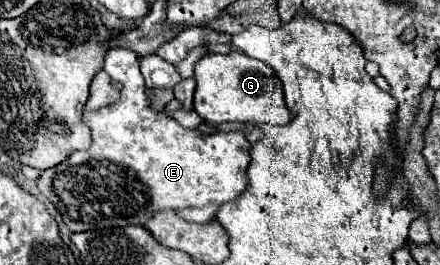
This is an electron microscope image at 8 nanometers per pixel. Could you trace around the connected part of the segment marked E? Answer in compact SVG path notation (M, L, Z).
M110 49L106 53L106 57L104 57L104 71L113 80L121 82L123 87L120 101L114 103L114 105L102 107L98 111L84 111L82 113L82 121L84 121L84 125L90 127L90 133L92 133L92 145L90 145L90 149L86 149L86 151L74 151L66 161L58 163L56 167L50 167L50 169L42 171L40 177L38 177L38 191L56 205L58 213L62 215L64 223L68 225L68 229L72 233L76 233L76 231L90 231L90 229L108 229L108 227L128 227L128 225L140 225L140 227L144 227L154 217L154 213L158 209L174 209L176 215L182 217L188 223L202 223L204 225L204 223L214 221L216 219L216 211L220 209L220 205L226 203L226 201L236 199L248 187L246 169L250 165L250 143L246 141L244 133L222 133L222 131L218 131L218 133L212 133L212 135L202 135L196 129L184 129L174 119L166 117L164 113L154 111L150 107L150 103L146 101L146 95L144 95L144 78L142 73L140 73L140 55L134 53L134 51L130 51L130 49Z

